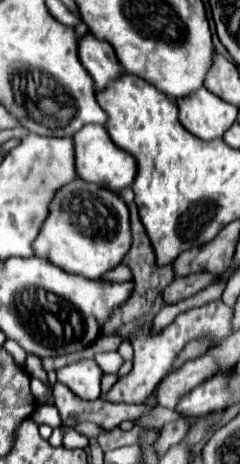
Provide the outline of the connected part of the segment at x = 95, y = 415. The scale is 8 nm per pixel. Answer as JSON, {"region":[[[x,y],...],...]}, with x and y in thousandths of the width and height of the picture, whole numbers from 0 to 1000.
{"region":[[[225,825],[225,851],[233,851],[233,877],[250,886],[250,899],[267,916],[308,920],[342,907],[392,907],[425,916],[433,925],[475,925],[508,907],[567,912],[592,894],[633,886],[617,873],[492,873],[492,869],[442,869],[442,864],[342,864],[317,856],[267,825]]]}

